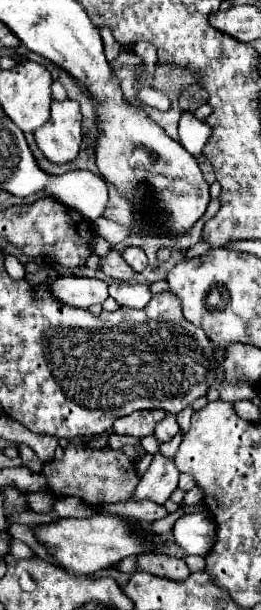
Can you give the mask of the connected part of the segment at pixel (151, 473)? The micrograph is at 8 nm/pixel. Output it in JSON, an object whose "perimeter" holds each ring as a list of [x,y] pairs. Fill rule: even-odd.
{"perimeter":[[[155,453],[151,467],[139,479],[139,485],[135,487],[131,499],[133,501],[149,499],[163,505],[171,497],[171,493],[177,489],[177,479],[179,479],[179,471],[173,459],[167,459],[161,453]]]}

